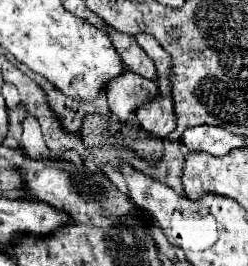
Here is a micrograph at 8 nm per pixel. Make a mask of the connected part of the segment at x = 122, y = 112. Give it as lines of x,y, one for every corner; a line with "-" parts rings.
125,67
123,73
119,73
119,77
113,77
111,81
107,81
105,91
107,91
107,99
109,99
109,109
121,121
129,121
131,113
141,103
145,103
151,95
157,93
157,85
155,85
155,81
143,79

